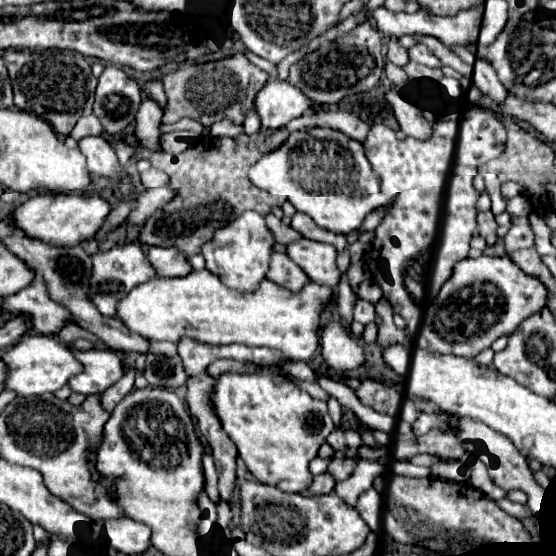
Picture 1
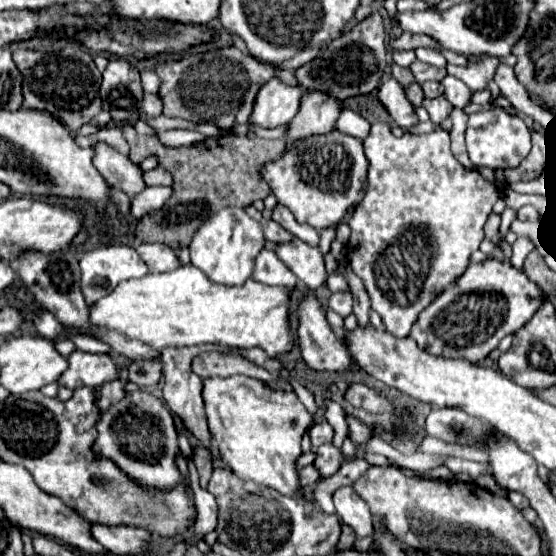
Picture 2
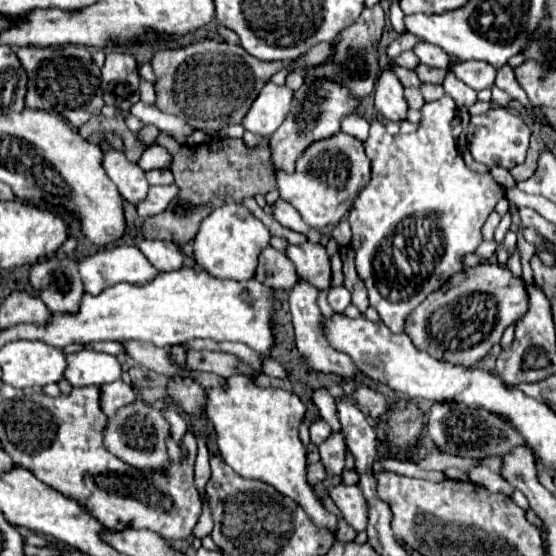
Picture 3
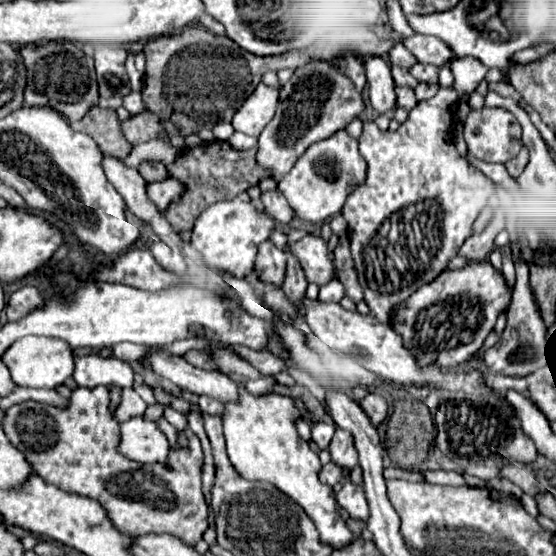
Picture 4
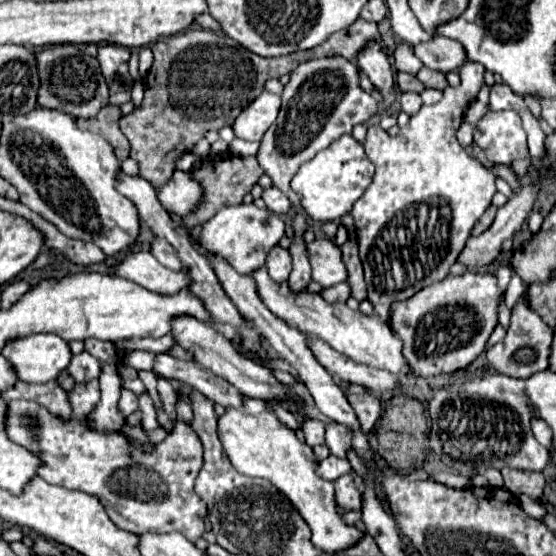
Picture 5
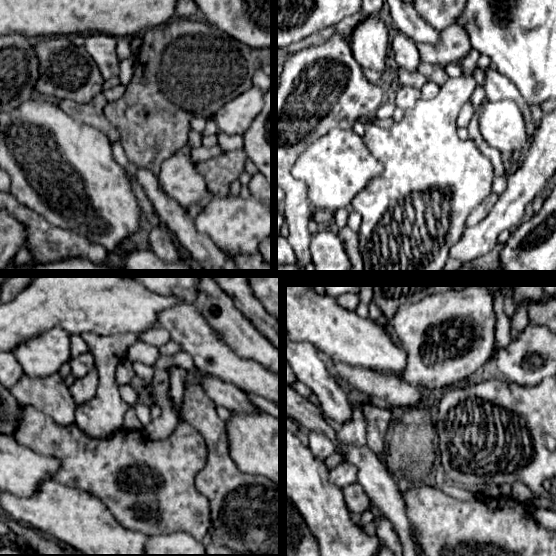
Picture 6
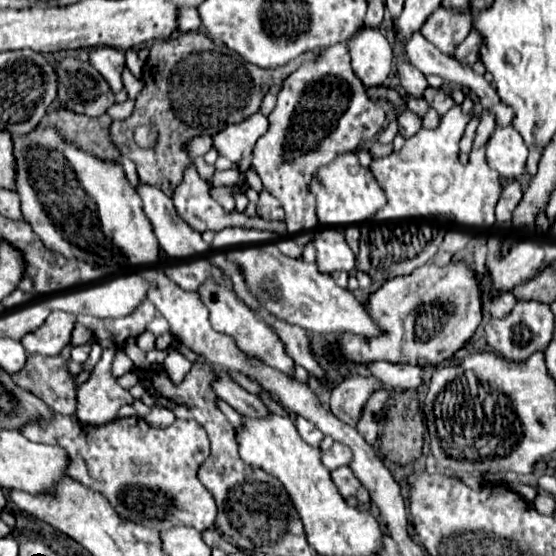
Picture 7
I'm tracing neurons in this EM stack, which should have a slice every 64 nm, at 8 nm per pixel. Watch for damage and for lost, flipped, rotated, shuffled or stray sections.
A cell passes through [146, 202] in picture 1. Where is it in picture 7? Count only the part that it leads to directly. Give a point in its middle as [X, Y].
[192, 201]

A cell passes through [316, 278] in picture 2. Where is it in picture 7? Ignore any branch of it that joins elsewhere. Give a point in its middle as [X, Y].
[332, 254]

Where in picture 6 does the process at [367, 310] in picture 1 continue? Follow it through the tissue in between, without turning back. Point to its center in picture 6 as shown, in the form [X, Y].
[350, 302]

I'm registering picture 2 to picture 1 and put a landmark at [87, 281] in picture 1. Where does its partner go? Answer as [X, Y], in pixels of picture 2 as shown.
[73, 281]

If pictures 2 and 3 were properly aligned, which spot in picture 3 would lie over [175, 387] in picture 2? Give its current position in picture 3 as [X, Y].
[175, 387]

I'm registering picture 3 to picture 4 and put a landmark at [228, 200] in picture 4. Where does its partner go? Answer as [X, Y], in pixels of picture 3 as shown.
[234, 203]

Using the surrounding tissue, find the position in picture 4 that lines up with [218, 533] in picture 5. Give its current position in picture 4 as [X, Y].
[224, 536]

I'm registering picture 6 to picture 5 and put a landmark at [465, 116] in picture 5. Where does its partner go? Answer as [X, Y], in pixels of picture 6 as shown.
[464, 108]

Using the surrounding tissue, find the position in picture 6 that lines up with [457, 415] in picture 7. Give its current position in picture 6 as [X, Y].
[467, 435]

